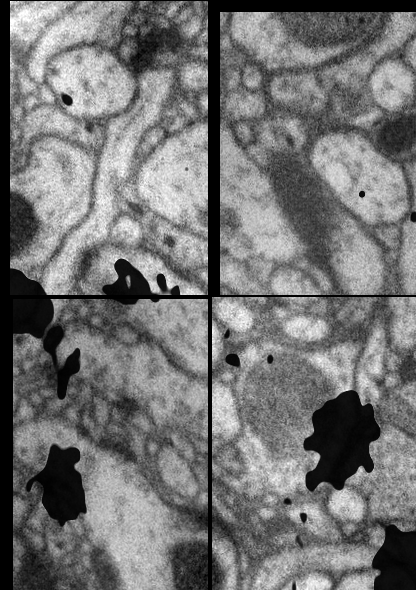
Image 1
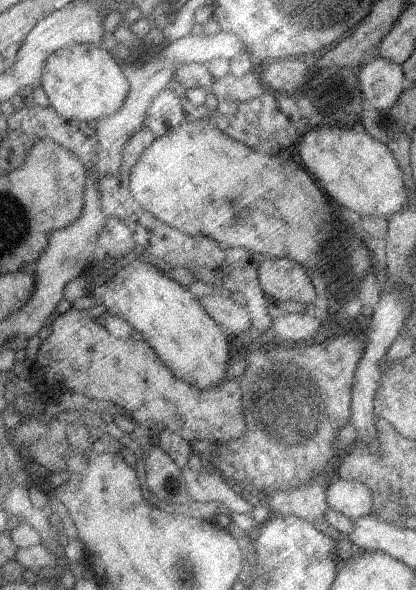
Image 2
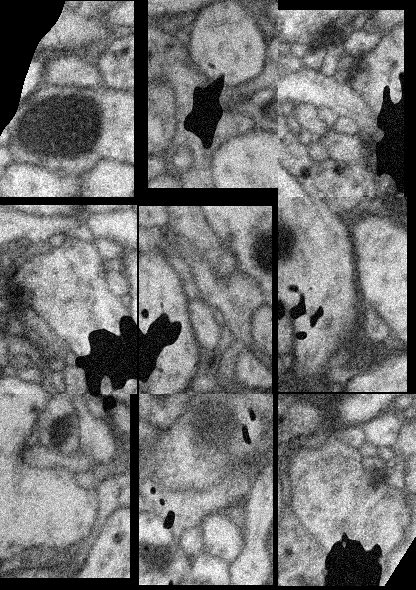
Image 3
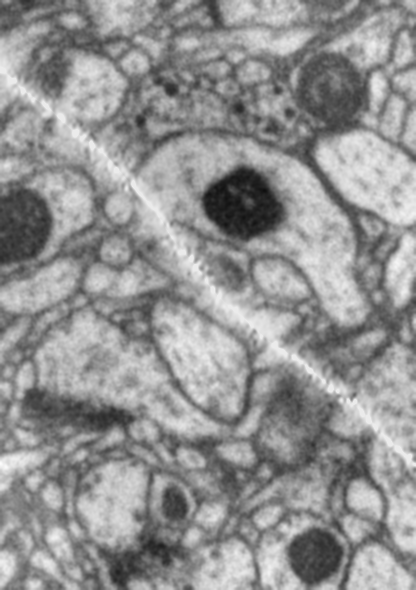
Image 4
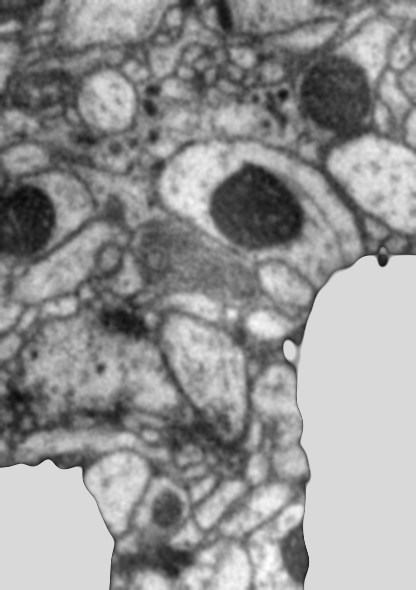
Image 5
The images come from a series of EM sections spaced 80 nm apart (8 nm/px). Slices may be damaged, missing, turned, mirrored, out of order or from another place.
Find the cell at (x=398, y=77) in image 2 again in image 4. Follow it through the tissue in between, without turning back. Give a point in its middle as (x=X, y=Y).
(x=380, y=85)

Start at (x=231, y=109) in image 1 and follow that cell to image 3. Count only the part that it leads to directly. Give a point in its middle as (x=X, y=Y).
(x=345, y=149)

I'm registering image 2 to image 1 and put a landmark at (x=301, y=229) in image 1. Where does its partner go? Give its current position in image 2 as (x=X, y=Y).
(x=289, y=218)

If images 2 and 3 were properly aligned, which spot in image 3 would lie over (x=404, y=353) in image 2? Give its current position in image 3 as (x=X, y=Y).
(x=343, y=444)

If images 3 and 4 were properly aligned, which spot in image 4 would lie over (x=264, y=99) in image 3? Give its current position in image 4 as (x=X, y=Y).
(x=144, y=106)

